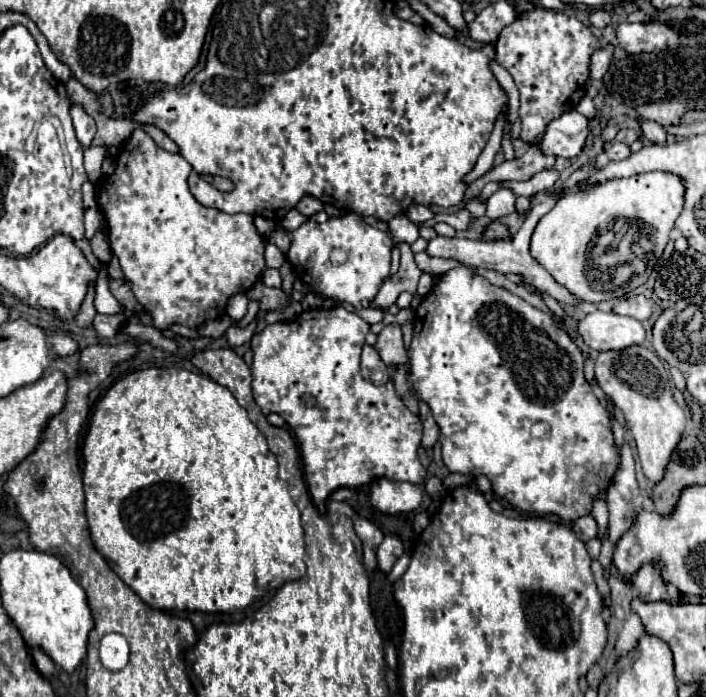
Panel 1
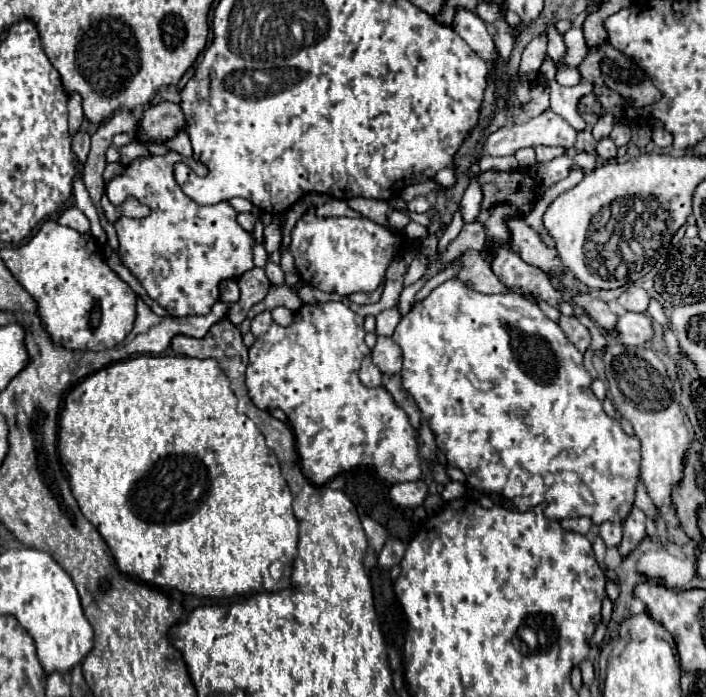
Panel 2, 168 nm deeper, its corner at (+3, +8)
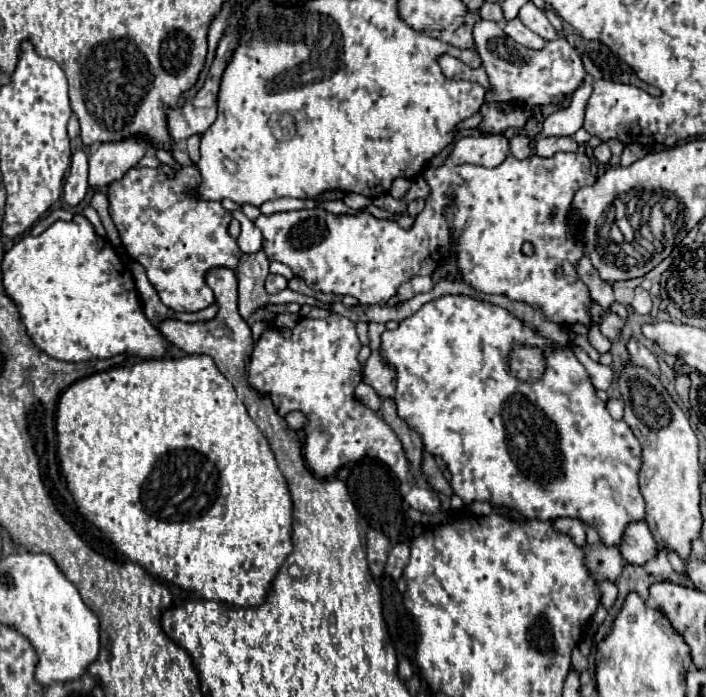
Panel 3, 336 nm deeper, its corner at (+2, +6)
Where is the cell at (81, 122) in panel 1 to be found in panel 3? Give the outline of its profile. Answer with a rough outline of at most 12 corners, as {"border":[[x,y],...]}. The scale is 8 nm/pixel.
{"border":[[78,150],[64,182],[64,200],[78,206],[88,190],[88,156]]}

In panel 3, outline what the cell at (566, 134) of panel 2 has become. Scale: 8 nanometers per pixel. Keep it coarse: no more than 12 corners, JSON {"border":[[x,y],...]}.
{"border":[[504,136],[460,138],[458,164],[498,166],[510,154]]}

